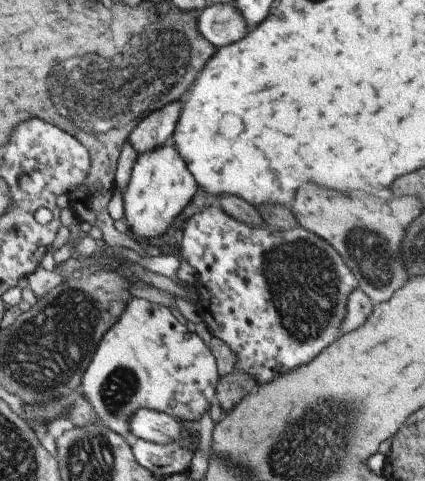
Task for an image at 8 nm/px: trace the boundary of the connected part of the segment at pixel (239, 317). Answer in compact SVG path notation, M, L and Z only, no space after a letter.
M216 204L206 208L204 212L198 212L188 219L186 226L184 226L182 236L182 248L180 250L180 257L184 258L194 270L196 270L196 293L197 300L196 306L198 314L202 320L206 322L209 332L228 344L228 348L236 354L236 362L234 362L234 371L242 374L250 374L256 381L256 384L266 384L266 382L272 382L274 378L278 378L280 374L286 374L286 372L292 372L298 366L304 366L311 360L314 360L315 356L318 356L324 348L328 348L332 342L334 342L339 336L338 328L346 316L346 307L348 304L348 297L354 290L359 287L359 280L355 274L346 266L344 259L326 242L322 240L316 234L312 234L309 230L300 226L296 228L290 228L290 230L278 230L273 229L266 223L258 228L250 228L248 224L244 222L238 222L231 216L228 216L222 208L219 208Z

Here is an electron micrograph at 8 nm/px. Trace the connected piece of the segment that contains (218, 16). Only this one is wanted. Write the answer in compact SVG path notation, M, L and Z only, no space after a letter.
M234 2L209 4L198 15L200 34L217 49L242 40L249 27Z

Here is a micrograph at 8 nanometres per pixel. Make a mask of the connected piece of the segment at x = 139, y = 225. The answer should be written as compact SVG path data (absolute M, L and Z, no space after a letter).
M169 141L152 152L140 154L133 164L130 181L123 194L124 218L129 231L137 239L164 234L190 204L197 186L184 158Z

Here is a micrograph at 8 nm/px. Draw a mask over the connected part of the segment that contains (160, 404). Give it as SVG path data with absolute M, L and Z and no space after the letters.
M132 297L126 304L120 320L102 337L92 362L82 377L82 388L84 396L90 400L102 424L106 424L112 432L128 440L132 430L130 418L138 410L155 410L188 422L202 420L204 412L216 403L221 373L210 347L206 346L197 333L190 332L182 325L169 308L146 299Z

